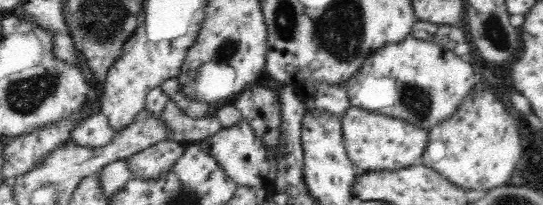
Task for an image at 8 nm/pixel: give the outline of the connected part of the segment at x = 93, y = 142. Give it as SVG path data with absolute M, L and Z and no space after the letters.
M98 109L72 131L71 142L78 147L99 150L114 139L116 132L108 118Z

